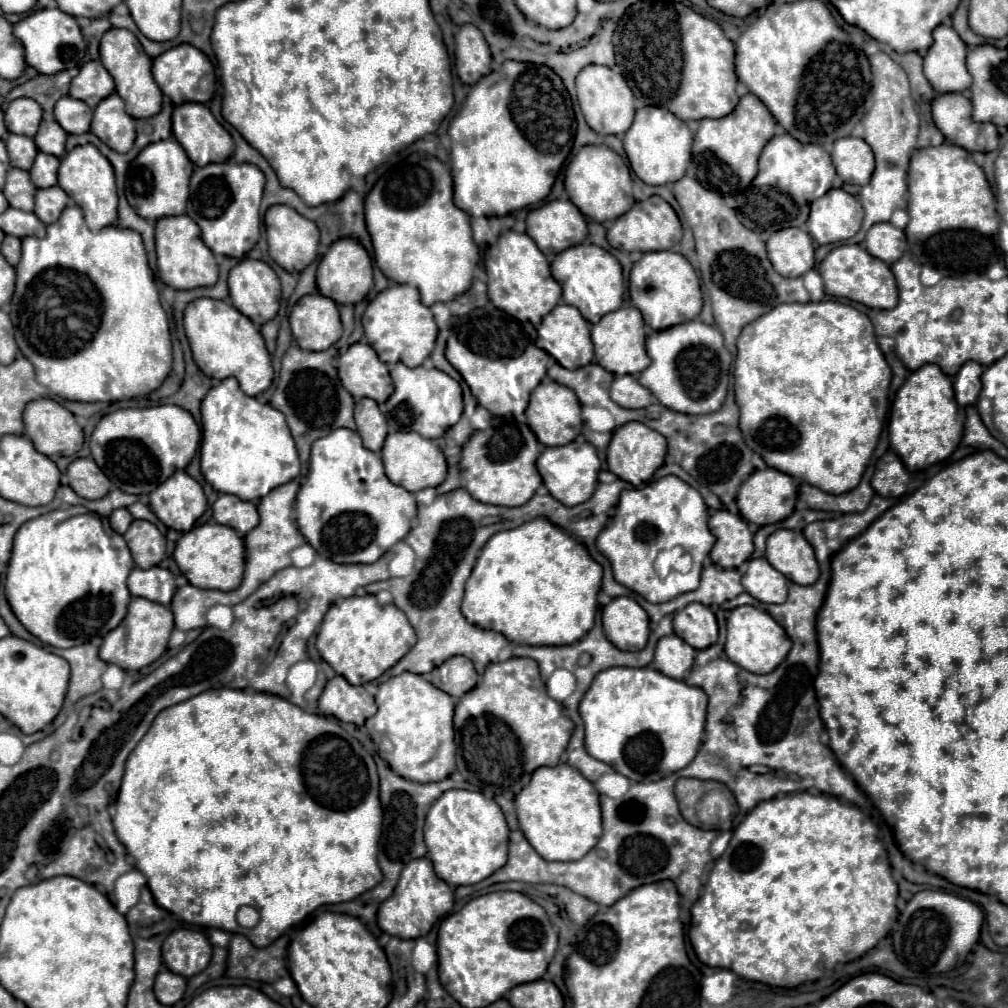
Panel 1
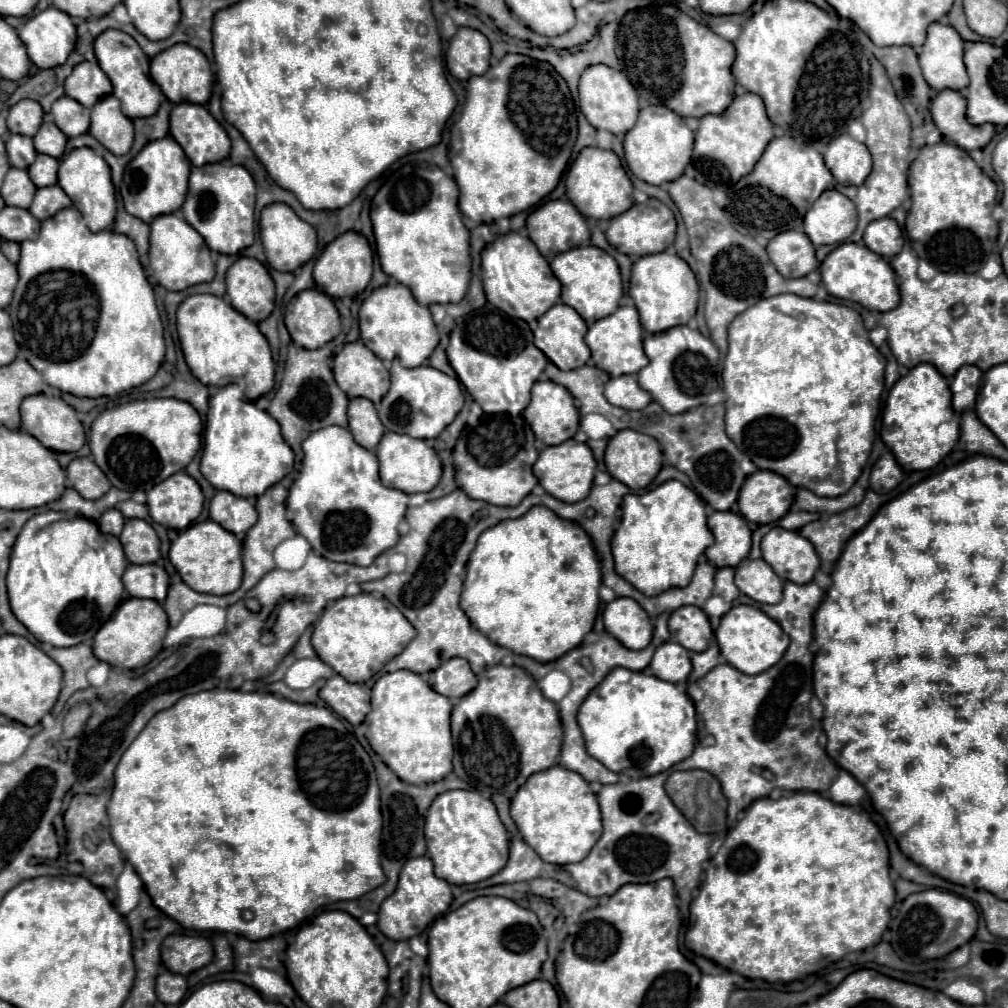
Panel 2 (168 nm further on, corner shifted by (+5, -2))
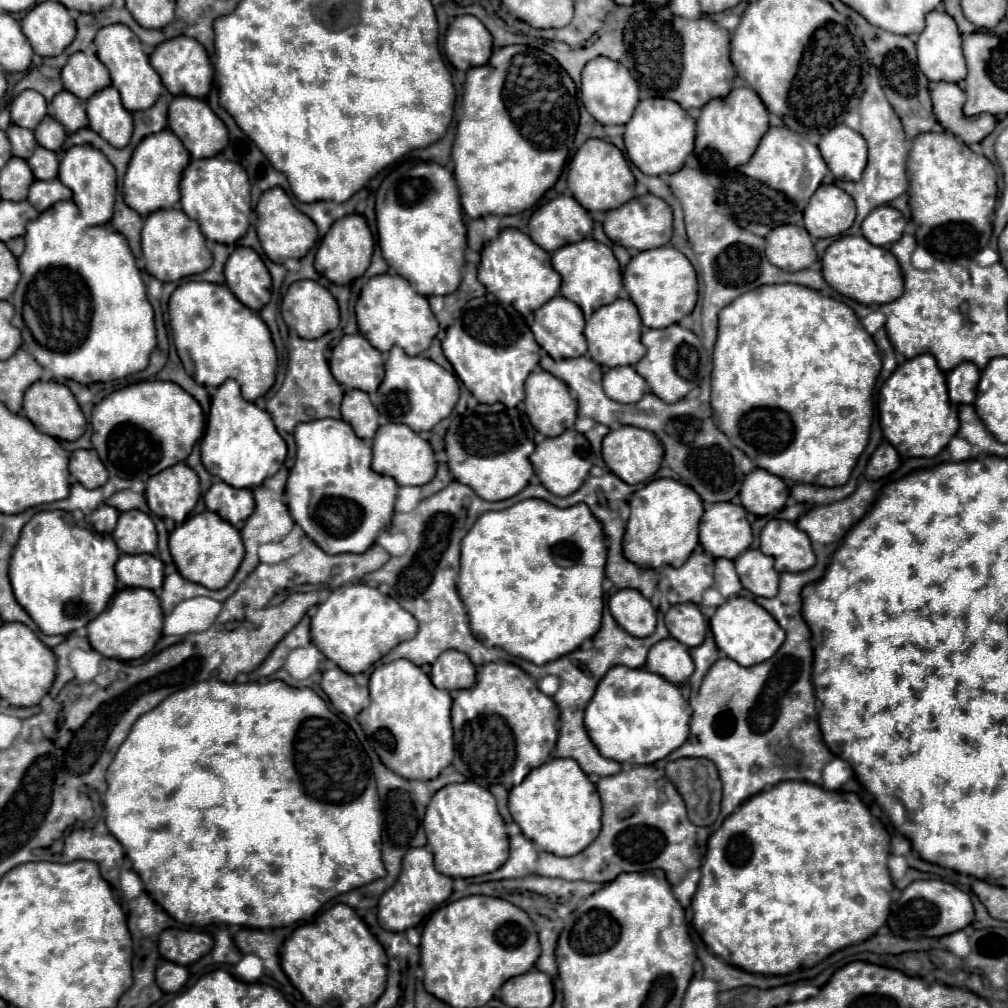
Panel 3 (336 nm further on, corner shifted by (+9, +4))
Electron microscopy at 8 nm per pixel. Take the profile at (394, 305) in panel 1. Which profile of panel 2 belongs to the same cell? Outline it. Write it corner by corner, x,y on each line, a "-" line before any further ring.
398,284
398,286
380,286
376,288
360,308
360,340
384,362
392,362
398,358
402,366
416,368
422,366
424,360
432,354
438,346
438,330
432,322
430,310
420,306
412,292

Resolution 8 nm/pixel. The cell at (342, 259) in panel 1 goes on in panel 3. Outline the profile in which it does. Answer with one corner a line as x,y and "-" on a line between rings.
348,214
332,224
316,250
316,270
334,284
350,284
370,266
374,252
374,236
362,214

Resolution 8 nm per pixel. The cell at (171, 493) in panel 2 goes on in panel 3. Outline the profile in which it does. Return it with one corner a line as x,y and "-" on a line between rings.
184,462
162,470
146,484
148,508
160,518
184,522
200,498
198,474

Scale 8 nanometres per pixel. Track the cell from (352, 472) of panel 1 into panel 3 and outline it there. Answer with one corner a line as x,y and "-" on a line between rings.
324,418
298,424
294,430
296,438
296,464
290,470
286,484
286,502
294,522
312,538
326,554
362,554
374,542
380,530
390,526
394,514
394,502
398,496
398,484
390,476
382,476
370,468
372,448
350,430
344,420

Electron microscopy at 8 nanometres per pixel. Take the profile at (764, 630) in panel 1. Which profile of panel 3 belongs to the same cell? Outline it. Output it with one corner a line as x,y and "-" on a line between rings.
742,596
728,598
722,606
718,606
716,614
710,618
710,628
716,646
726,652
728,658
736,660
742,666
754,666
772,658
784,642
784,630
778,626
778,622
754,600

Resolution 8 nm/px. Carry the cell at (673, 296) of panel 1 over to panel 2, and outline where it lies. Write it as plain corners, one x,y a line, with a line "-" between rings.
668,252
642,256
638,262
634,262
628,294
638,308
640,324
652,334
688,324
698,306
698,282
694,272
680,256

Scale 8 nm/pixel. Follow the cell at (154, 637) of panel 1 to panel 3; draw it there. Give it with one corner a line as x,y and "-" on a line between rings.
124,588
118,590
110,602
110,606
94,620
88,622
88,640
96,652
108,658
118,660
136,660
148,654
162,636
164,614
160,608
160,600
152,590
142,588

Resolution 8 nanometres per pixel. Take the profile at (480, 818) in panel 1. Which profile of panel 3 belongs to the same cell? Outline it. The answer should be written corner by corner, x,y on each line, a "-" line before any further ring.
476,782
448,784
438,790
426,808
424,830
436,870
450,878
470,878
494,872
508,858
508,836
496,808
496,798

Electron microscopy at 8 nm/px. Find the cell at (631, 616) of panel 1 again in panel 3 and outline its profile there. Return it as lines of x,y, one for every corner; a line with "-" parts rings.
634,588
618,590
616,594
612,594
608,608
628,634
642,638
650,636
656,630
656,610
652,608
650,600

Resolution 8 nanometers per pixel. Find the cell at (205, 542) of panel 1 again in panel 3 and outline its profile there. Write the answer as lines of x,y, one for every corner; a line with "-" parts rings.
204,510
202,514
194,514
174,528
174,532
170,534
170,554
178,572
186,580
202,584
210,590
220,590
236,574
244,558
244,544
240,532
230,522
210,510

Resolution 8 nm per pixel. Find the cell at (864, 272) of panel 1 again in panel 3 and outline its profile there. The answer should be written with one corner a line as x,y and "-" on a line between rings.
842,236
834,240
822,256
824,280
842,296
848,296
866,306
882,306
894,302
904,292
904,278
898,260
888,248
870,244
864,236

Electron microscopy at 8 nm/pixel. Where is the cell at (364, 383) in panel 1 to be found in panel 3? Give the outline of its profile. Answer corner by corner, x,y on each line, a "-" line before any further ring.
350,334
332,350
330,370
344,388
372,394
384,378
384,358
362,334

